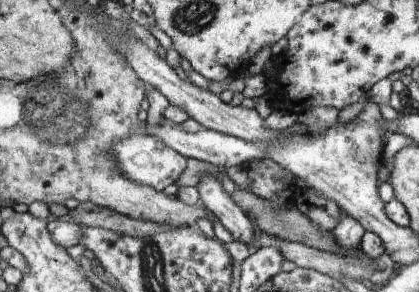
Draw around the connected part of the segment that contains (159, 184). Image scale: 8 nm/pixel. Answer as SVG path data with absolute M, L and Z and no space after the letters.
M136 134L133 137L121 139L121 143L117 145L117 165L127 179L133 179L157 191L163 191L165 187L179 182L181 175L188 167L188 158L175 149L171 149L169 145L165 145L159 137Z

